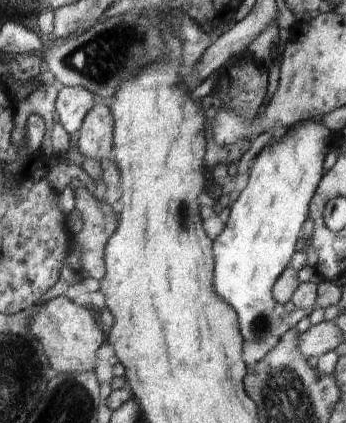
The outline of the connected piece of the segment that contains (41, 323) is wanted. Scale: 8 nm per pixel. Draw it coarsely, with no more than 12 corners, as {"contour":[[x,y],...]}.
{"contour":[[58,296],[29,326],[57,374],[91,371],[105,337],[85,306]]}

